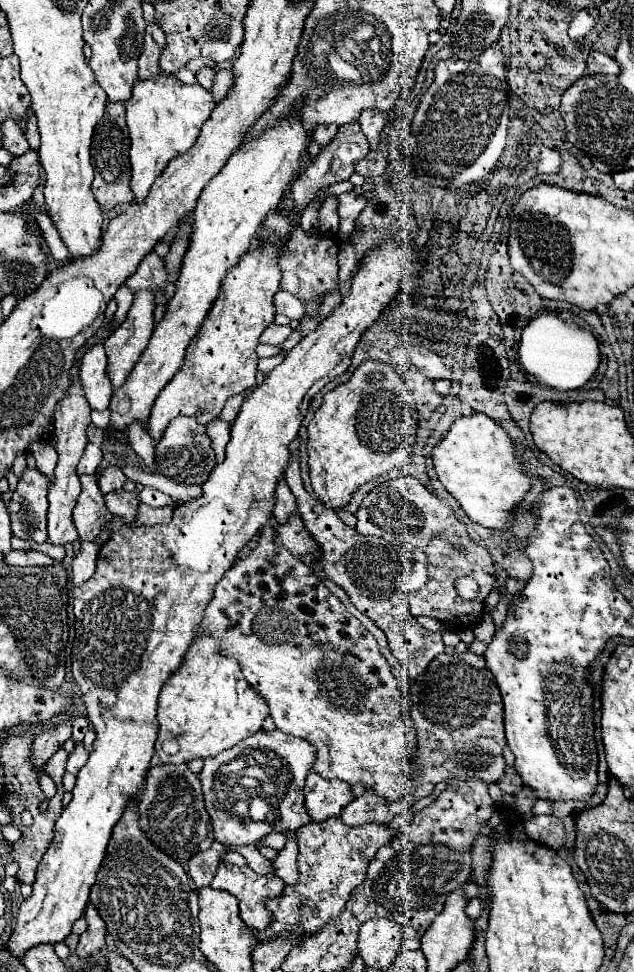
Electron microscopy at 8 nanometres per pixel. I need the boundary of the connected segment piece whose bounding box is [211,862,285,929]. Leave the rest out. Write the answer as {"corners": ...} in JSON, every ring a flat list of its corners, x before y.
{"corners":[[221,863,211,887,225,889,239,899,241,919,253,929,265,929,271,923,271,913,265,909,265,899,279,897,285,883,277,875,253,875,251,867]]}

